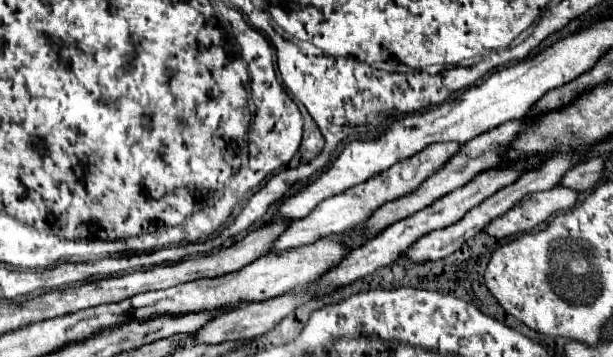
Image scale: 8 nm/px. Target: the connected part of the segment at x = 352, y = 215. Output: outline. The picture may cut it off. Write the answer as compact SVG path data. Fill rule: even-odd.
M456 142L432 144L432 146L424 148L422 152L418 152L416 156L412 156L410 160L398 162L396 166L388 168L380 176L372 176L364 184L358 184L356 188L350 188L344 194L338 194L338 196L332 196L332 198L320 202L312 210L312 214L308 214L302 220L290 222L290 226L282 232L282 236L276 238L276 244L272 244L272 248L268 248L266 254L280 254L280 252L286 252L292 248L308 246L308 244L314 244L316 240L322 240L324 236L342 234L342 232L348 232L350 228L354 228L358 224L364 224L364 220L368 220L370 212L374 212L376 208L380 208L382 204L390 202L390 200L394 200L396 196L404 196L404 194L412 192L414 188L418 188L430 174L440 170L444 166L444 162L448 162L448 158L458 152L458 148L460 148L460 144L456 144Z

